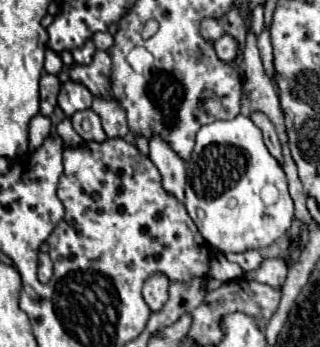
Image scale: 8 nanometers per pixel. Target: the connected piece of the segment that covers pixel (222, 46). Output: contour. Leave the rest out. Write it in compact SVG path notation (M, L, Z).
M224 34L220 40L214 42L214 50L222 62L234 66L234 60L238 58L240 46L238 46L238 42L234 42L234 38L230 38L230 34Z

